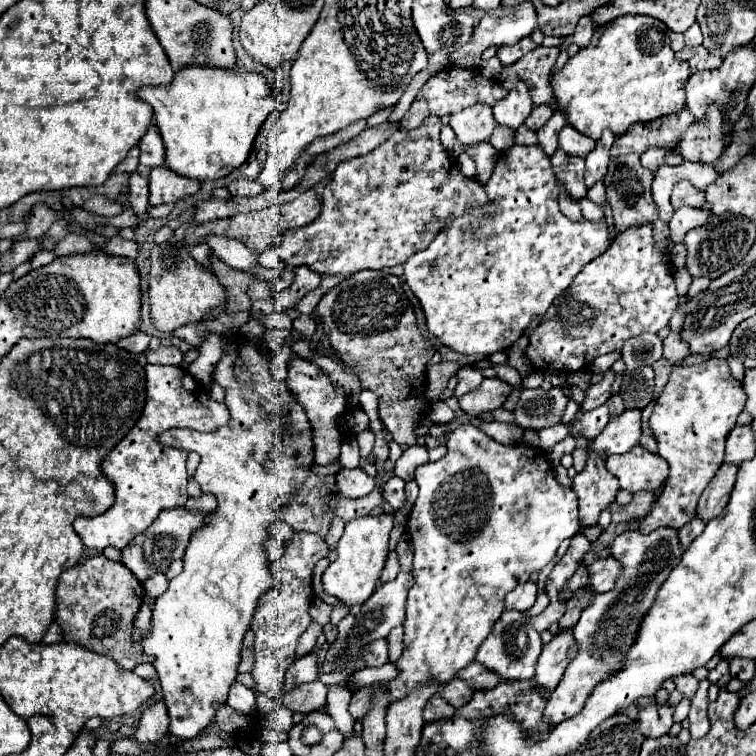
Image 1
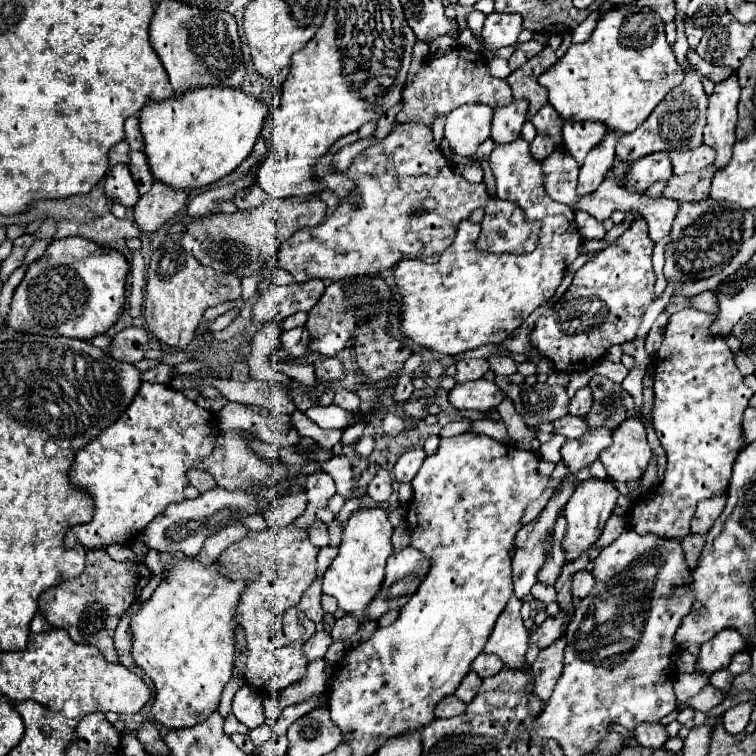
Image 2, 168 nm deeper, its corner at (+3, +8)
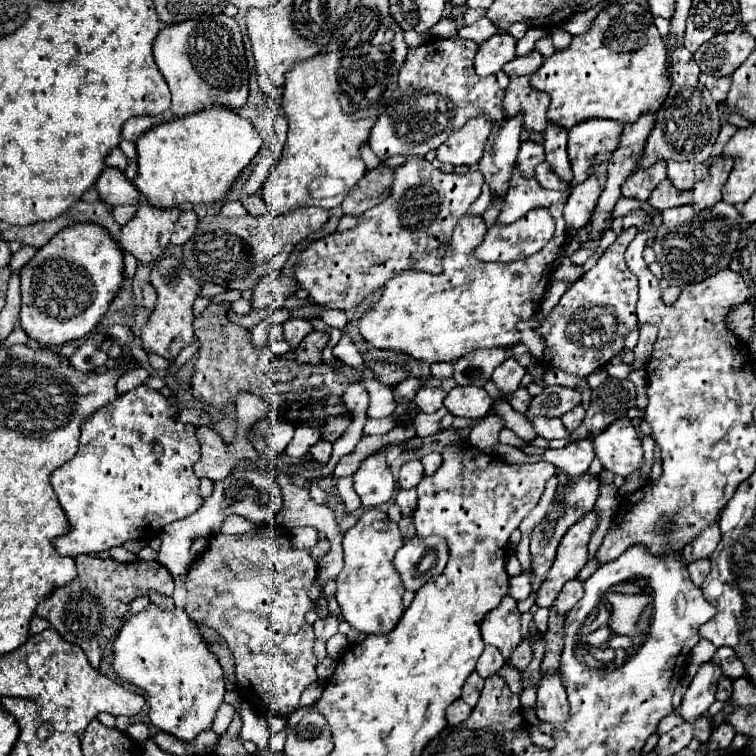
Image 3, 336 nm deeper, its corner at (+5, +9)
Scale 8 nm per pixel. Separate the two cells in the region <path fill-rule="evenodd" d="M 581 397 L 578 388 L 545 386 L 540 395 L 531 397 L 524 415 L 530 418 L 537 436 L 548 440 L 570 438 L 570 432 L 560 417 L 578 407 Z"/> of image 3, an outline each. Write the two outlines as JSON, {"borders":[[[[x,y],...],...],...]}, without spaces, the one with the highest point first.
{"borders":[[[[560,385],[545,386],[544,391],[536,397],[531,397],[525,416],[560,418],[565,413],[579,406],[582,402],[578,388]]],[[[531,417],[531,423],[537,433],[537,436],[544,439],[565,439],[570,438],[570,432],[561,422],[561,418]]]]}

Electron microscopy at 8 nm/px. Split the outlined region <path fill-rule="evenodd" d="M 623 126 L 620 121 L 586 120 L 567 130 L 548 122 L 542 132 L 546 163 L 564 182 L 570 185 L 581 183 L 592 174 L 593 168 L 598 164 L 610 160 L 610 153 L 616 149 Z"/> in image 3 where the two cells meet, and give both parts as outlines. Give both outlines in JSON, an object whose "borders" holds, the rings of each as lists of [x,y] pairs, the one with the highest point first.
{"borders":[[[[586,120],[569,128],[567,154],[571,162],[573,182],[581,183],[593,168],[610,160],[624,124],[612,120]]],[[[548,122],[542,136],[546,163],[564,182],[572,185],[573,173],[567,154],[569,130]]]]}

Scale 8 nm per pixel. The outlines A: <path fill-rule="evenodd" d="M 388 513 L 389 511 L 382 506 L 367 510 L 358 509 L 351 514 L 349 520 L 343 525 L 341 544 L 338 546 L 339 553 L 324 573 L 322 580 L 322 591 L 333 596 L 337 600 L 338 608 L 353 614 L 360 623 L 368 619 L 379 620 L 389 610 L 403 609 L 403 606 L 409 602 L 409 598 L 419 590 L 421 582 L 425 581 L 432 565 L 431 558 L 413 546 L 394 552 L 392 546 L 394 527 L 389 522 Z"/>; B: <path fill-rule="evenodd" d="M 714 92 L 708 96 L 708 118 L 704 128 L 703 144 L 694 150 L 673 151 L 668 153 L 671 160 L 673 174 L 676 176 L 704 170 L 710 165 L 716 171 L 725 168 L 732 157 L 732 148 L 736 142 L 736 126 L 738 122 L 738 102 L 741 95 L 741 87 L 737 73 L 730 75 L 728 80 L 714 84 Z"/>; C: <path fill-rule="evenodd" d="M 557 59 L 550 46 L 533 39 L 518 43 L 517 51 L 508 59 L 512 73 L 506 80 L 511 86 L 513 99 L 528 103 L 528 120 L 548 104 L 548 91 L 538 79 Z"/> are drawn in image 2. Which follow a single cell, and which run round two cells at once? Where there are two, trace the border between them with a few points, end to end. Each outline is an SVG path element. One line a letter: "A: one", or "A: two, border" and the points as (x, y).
A: two, border (394, 552), (386, 560), (384, 578), (380, 589), (365, 608), (364, 614), (368, 618)
B: two, border (703, 143), (708, 145), (715, 154), (711, 162), (712, 164)
C: two, border (544, 46), (535, 56), (512, 71)

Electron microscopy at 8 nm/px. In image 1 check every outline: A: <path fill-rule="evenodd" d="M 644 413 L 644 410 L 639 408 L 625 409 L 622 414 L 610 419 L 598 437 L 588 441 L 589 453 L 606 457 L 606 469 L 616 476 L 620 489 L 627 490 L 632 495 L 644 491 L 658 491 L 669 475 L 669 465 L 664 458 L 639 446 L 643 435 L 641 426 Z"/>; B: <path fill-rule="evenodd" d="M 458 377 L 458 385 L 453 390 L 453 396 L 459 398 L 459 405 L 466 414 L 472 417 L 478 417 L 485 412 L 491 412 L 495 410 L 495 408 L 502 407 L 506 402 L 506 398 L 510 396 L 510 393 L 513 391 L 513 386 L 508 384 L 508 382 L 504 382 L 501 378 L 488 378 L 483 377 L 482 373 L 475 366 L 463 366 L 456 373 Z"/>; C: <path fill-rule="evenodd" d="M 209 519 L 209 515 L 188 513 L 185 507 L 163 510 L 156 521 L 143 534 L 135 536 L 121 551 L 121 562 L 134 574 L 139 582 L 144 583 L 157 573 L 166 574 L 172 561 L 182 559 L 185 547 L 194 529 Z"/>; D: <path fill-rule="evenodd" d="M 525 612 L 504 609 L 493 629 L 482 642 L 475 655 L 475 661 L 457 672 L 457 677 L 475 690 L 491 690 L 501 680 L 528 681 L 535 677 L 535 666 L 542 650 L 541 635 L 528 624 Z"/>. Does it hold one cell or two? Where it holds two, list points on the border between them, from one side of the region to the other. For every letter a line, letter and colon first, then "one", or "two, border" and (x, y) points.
A: two, border (638, 445), (634, 445), (623, 453), (609, 454), (606, 457)
B: two, border (483, 377), (478, 385), (467, 391), (459, 399)
C: one
D: two, border (475, 661), (493, 671), (501, 679)

